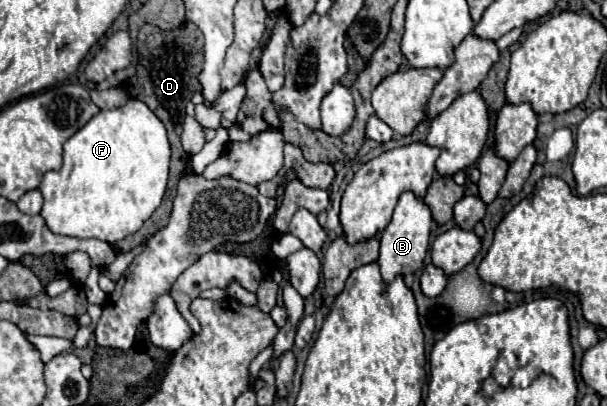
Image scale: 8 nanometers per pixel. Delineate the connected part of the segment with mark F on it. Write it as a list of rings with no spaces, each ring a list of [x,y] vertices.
[[[139,99],[99,111],[63,145],[63,165],[43,175],[41,215],[57,235],[95,237],[115,243],[141,225],[161,205],[167,187],[171,148],[161,119]]]

